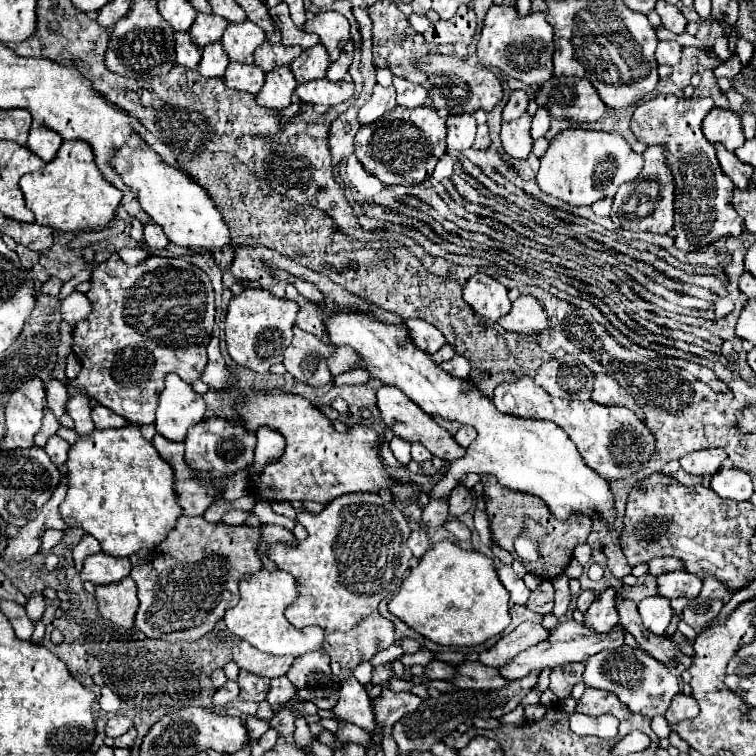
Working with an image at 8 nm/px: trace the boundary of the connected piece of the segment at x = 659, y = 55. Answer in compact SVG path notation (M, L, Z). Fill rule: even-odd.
M658 42L656 48L656 62L674 66L680 62L680 44L678 42Z

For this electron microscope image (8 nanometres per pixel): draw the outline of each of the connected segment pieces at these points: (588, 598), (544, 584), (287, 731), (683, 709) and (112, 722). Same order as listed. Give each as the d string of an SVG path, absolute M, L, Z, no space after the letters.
M584 590L580 596L578 596L578 602L576 602L576 608L584 614L588 608L590 608L590 604L596 600L596 592L594 590Z
M542 580L540 586L530 594L526 608L544 616L552 612L552 606L554 606L554 586L550 580Z
M282 710L280 714L276 714L270 720L270 728L274 728L278 732L278 736L290 736L294 732L294 716L290 710Z
M678 692L674 696L674 702L670 704L670 710L666 712L666 720L672 724L678 724L686 718L696 718L698 716L698 704L692 696L686 696L682 692Z
M116 714L116 716L112 716L112 718L106 722L106 730L104 730L104 732L106 732L106 736L116 738L116 736L128 732L130 728L132 728L132 720L126 718L126 716L122 716L122 714Z

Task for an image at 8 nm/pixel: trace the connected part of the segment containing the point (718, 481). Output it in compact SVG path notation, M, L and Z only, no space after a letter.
M738 468L718 470L718 474L714 474L710 480L710 488L722 498L730 498L738 502L750 500L752 496L752 480L744 470Z

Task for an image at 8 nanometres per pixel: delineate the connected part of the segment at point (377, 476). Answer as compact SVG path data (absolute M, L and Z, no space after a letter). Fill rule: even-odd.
M282 390L248 394L240 406L242 424L248 430L256 430L266 424L276 428L286 438L286 450L276 464L268 464L260 476L252 476L252 496L268 502L276 500L312 500L312 502L332 502L334 498L360 492L360 490L390 490L400 498L412 496L412 488L400 480L392 480L378 456L376 440L378 434L368 426L352 426L346 434L334 430L328 418L314 408L306 398L296 394L286 394Z

